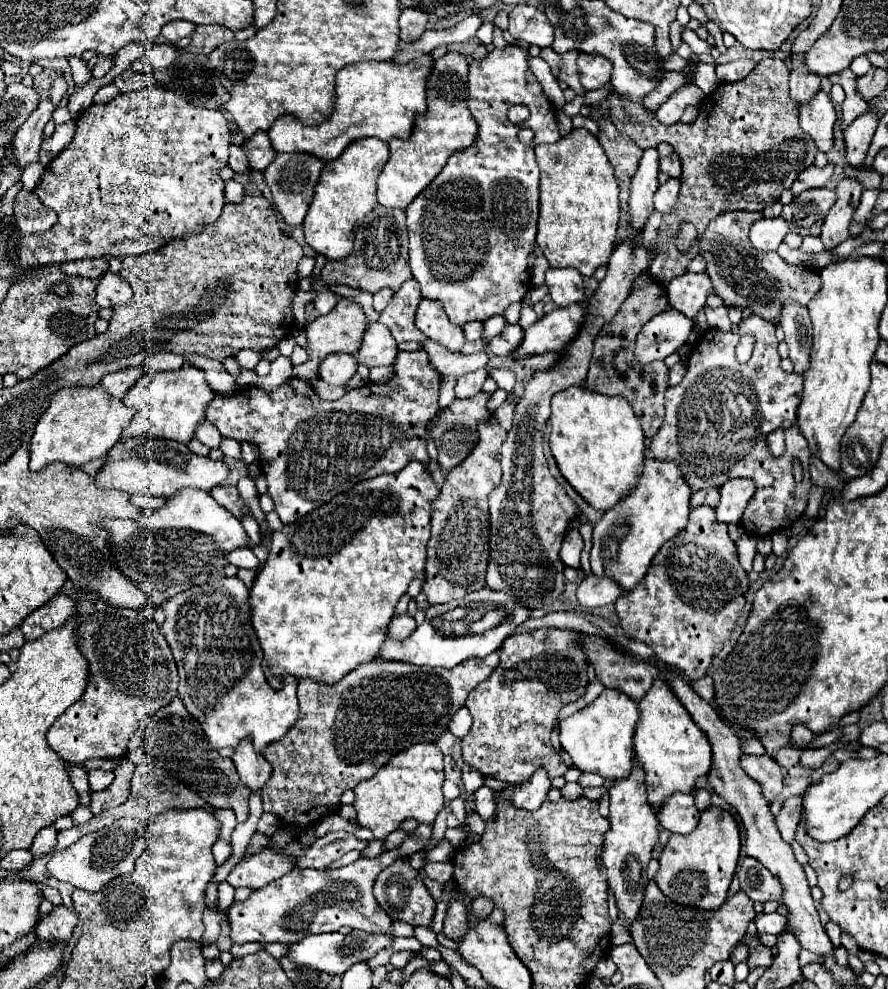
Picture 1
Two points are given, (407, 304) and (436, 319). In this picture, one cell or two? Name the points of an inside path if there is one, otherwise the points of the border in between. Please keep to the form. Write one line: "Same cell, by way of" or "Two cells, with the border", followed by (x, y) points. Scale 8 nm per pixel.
Two cells, with the border (424, 298), (419, 303), (415, 317), (415, 325), (417, 326), (417, 329), (419, 329), (421, 333), (424, 333), (428, 338)

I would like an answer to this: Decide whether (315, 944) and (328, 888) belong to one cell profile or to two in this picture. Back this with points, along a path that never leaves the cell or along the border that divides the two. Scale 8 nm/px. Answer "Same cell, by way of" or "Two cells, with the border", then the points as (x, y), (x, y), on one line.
Two cells, with the border (288, 946), (290, 944), (302, 941), (303, 939), (305, 939), (307, 935), (339, 932)

